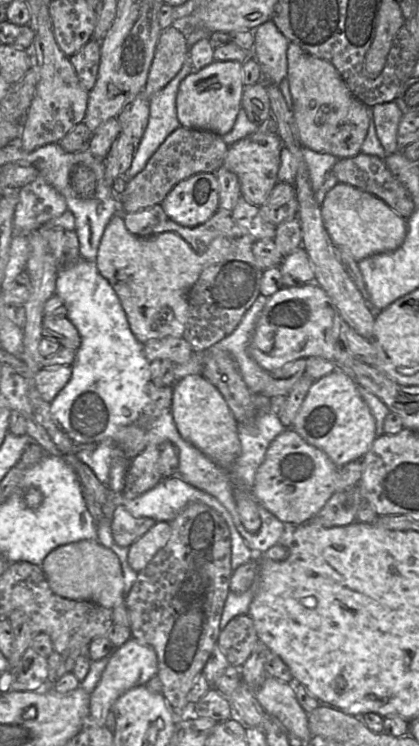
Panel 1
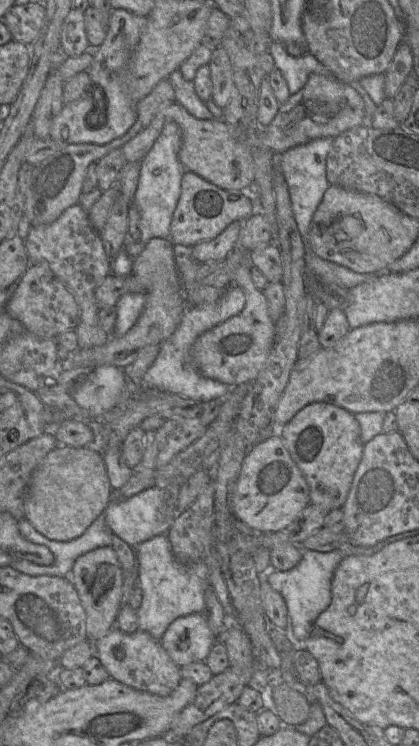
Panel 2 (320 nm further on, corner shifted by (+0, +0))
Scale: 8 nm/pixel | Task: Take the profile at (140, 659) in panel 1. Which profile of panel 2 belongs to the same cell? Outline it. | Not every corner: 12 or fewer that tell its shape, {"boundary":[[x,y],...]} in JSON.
{"boundary":[[204,613],[175,619],[159,640],[183,667],[205,661],[217,637]]}

